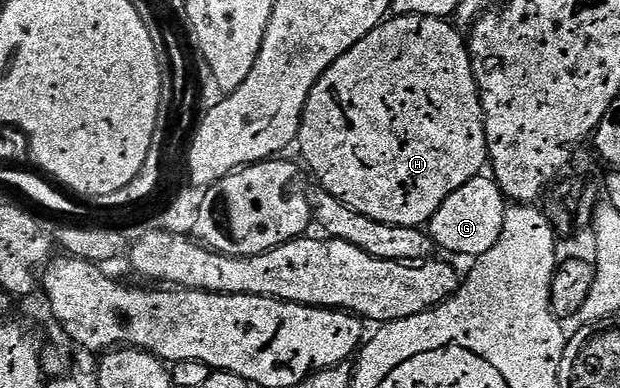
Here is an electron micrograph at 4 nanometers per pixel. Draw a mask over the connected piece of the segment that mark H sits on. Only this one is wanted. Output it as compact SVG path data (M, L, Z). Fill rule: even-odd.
M393 16L376 26L359 44L355 44L311 88L307 96L307 104L301 113L301 131L297 133L297 142L301 146L301 154L305 157L304 165L313 169L315 177L321 181L321 190L333 198L338 198L355 212L363 216L371 216L371 220L379 220L383 224L396 226L424 227L435 216L439 204L451 196L467 180L478 177L481 169L486 169L489 149L485 139L485 113L481 110L481 92L477 89L477 81L473 75L473 60L469 57L469 47L466 39L456 30L458 27L452 21L443 18L428 18L427 16Z

